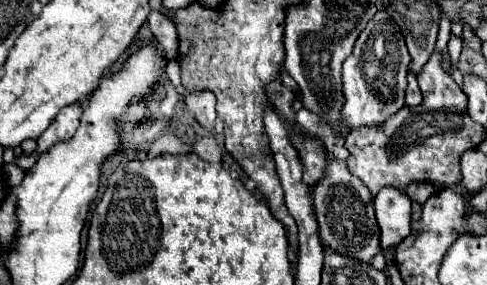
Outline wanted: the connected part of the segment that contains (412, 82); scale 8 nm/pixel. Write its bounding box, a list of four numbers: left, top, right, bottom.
[405,73,421,107]

